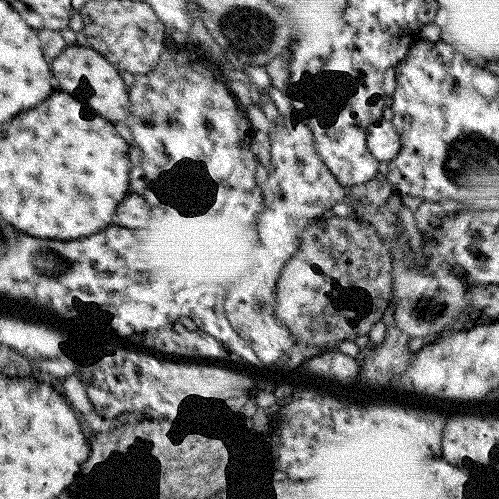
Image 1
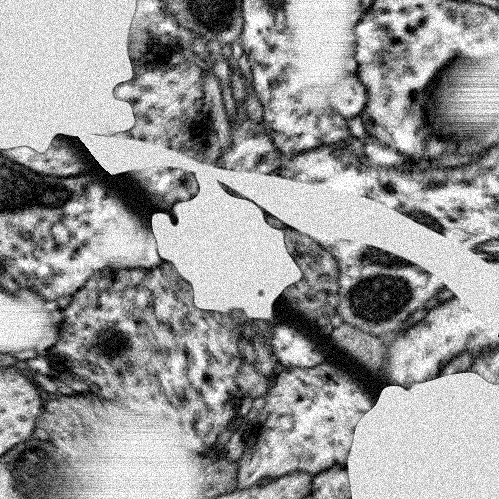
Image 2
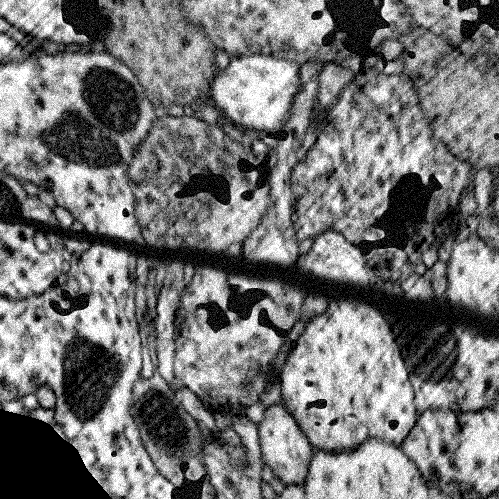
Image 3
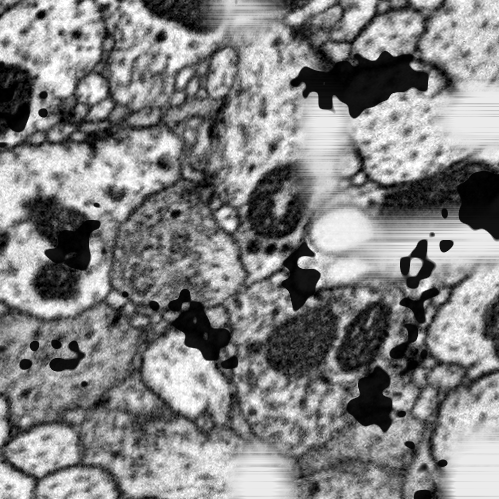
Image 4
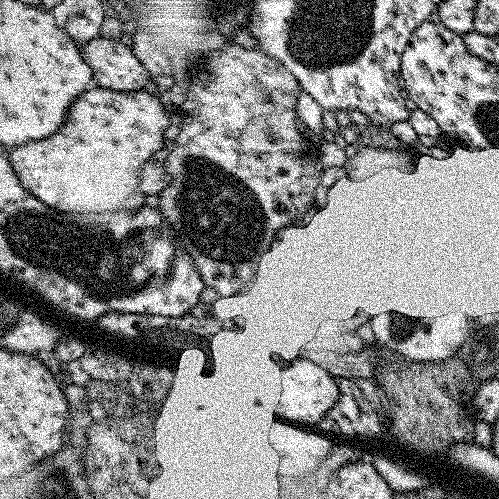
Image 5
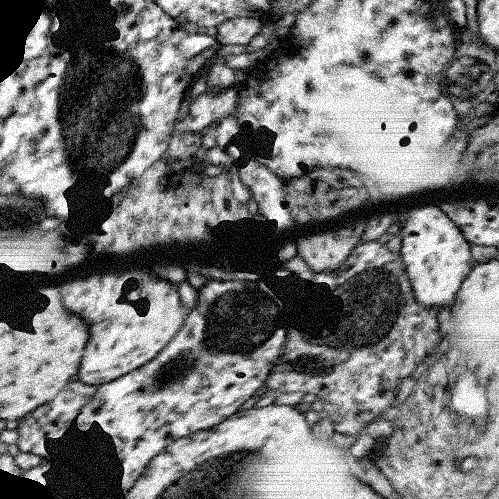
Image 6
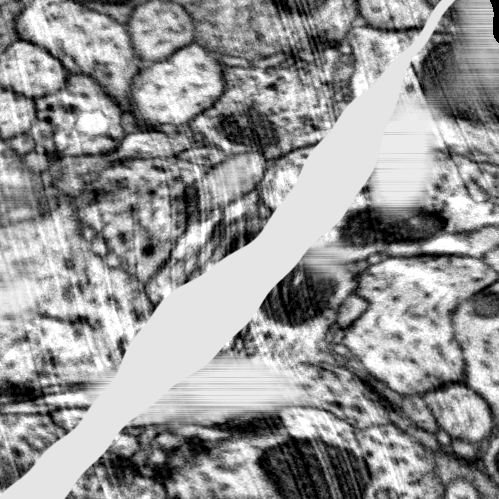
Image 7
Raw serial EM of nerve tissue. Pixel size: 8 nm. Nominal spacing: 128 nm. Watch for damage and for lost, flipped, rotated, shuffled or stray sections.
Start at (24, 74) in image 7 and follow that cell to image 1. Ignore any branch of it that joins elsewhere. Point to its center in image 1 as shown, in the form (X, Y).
(449, 497)

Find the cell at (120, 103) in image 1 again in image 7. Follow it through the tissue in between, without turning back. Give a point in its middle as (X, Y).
(458, 412)

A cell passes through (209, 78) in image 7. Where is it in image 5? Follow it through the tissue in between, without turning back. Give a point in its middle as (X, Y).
(293, 396)

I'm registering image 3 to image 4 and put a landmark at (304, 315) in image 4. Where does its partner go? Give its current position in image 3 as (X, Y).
(346, 213)

